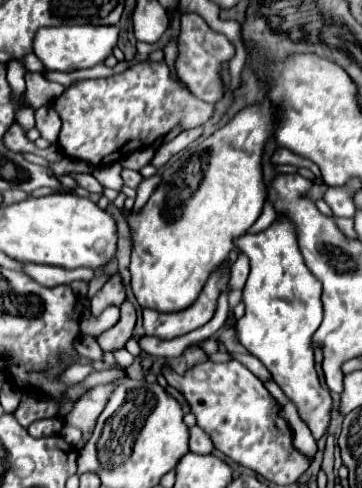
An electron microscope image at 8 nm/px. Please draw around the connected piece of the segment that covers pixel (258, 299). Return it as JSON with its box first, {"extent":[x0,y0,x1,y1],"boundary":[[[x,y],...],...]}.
{"extent":[236,216,332,440],"boundary":[[[278,216],[270,228],[260,234],[244,234],[238,248],[250,258],[250,274],[242,290],[246,306],[244,316],[236,322],[240,344],[254,354],[272,372],[274,382],[296,404],[300,418],[318,440],[330,420],[332,398],[320,386],[314,370],[314,352],[310,338],[322,322],[322,286],[304,266],[298,248],[296,226],[286,216]]]}

